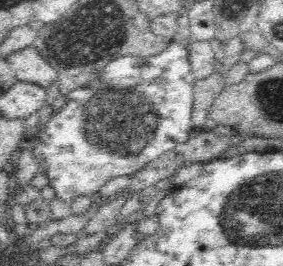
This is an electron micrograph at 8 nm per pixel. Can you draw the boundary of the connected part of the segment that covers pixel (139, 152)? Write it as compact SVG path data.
M172 40L166 50L155 56L144 59L127 55L112 60L98 80L67 94L68 102L47 120L44 132L38 136L34 145L39 172L46 174L56 197L71 203L76 196L93 196L108 180L131 176L142 170L148 162L189 140L194 131L191 118L196 79L188 59L188 44L190 40Z

